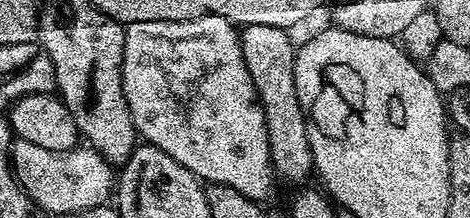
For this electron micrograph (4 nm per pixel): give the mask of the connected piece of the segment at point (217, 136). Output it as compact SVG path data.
M201 16L191 20L137 20L125 25L126 37L123 46L123 88L124 96L127 98L128 108L132 112L132 120L135 123L137 135L143 141L176 158L180 166L184 166L192 175L207 185L223 184L232 186L232 190L240 190L244 198L266 202L270 191L276 185L274 168L270 164L270 147L268 146L268 130L264 122L264 110L258 95L254 89L252 78L248 74L248 66L244 66L244 54L240 50L242 41L239 29L222 16Z

